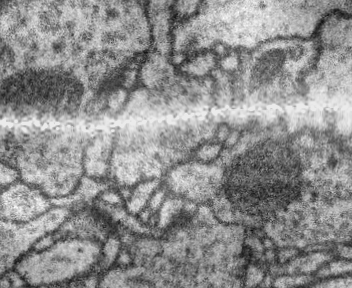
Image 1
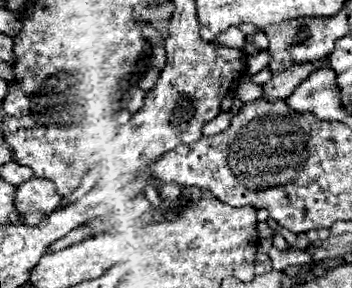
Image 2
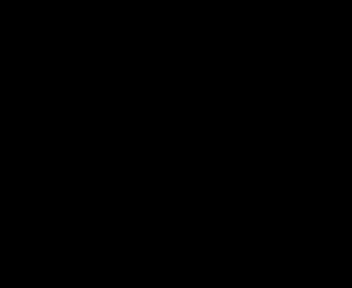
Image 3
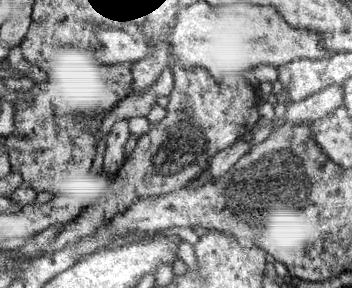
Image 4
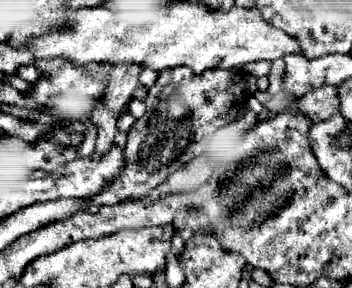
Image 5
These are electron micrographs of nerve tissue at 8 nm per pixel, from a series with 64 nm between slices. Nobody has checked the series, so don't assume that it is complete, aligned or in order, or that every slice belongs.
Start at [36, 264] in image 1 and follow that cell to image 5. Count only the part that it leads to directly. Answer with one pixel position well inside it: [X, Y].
[92, 264]

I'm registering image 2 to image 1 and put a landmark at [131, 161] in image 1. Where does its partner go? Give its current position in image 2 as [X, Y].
[130, 149]

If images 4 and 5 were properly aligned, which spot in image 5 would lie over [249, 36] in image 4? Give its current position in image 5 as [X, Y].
[239, 40]

